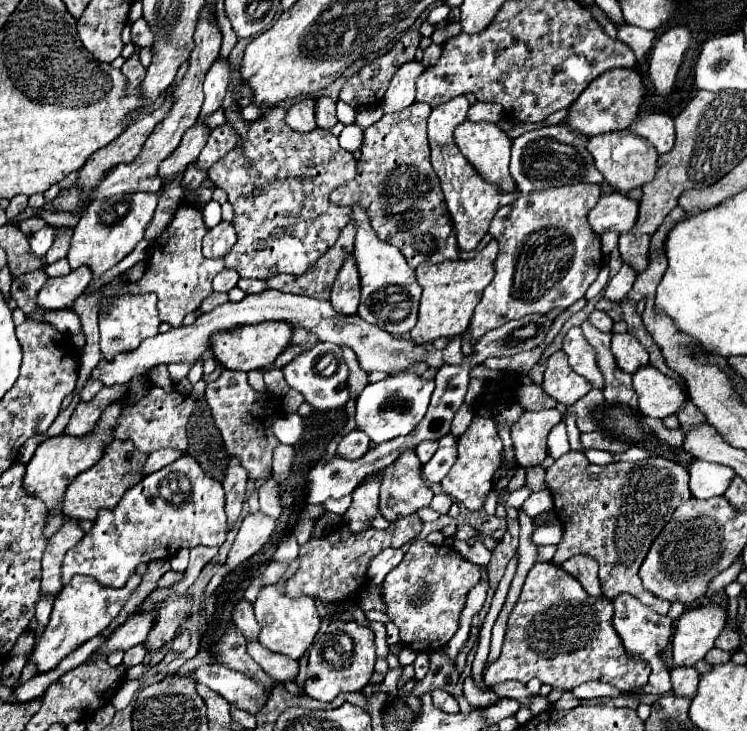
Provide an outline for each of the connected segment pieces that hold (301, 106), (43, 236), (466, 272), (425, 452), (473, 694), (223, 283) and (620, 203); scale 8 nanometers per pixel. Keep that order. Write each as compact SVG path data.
M306 99L296 103L294 107L288 109L286 115L286 123L294 129L294 131L312 131L316 127L316 99Z
M50 225L40 229L38 233L32 233L30 239L28 239L28 243L30 243L30 255L42 259L46 255L46 251L50 249L52 239L54 239L54 227L50 227Z
M492 239L474 259L468 261L444 261L438 265L422 263L416 267L416 279L422 285L422 297L420 297L420 311L418 311L418 323L410 331L410 337L414 343L424 345L438 337L454 337L462 335L468 325L470 317L474 315L474 309L482 297L482 291L494 277L494 259L498 255L498 243Z
M422 441L418 447L416 447L416 455L422 463L428 463L432 459L432 455L436 453L438 449L438 441Z
M468 677L466 681L464 681L464 697L466 697L466 701L474 707L474 709L484 709L484 707L488 707L490 703L494 705L494 693L486 693L486 691L482 691L482 689L478 689L476 685L474 685L474 681L472 681L472 677Z
M224 269L224 271L214 279L214 291L230 291L232 287L236 287L238 279L240 279L240 277L238 277L236 271Z
M620 193L602 195L596 207L588 213L588 223L598 235L604 235L608 231L628 233L634 227L636 219L638 203Z

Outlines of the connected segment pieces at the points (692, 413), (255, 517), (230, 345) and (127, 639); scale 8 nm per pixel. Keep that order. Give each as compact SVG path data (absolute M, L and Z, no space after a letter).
M686 401L686 405L682 405L682 409L676 413L682 429L690 429L692 425L700 425L700 423L706 423L704 415L696 409L696 405L692 401Z
M262 513L246 515L246 519L242 521L242 525L238 529L230 555L226 559L226 571L232 571L240 563L244 563L248 557L258 553L262 549L262 545L268 541L270 533L274 531L274 525L276 525L276 521Z
M268 321L258 325L246 325L246 329L232 329L230 333L214 333L212 337L212 351L216 359L226 369L236 371L252 371L264 369L276 361L280 353L284 353L292 341L292 325L286 321Z
M148 611L148 613L140 613L140 615L132 615L128 617L128 621L124 625L120 625L112 635L110 639L106 641L106 645L102 645L98 649L98 653L104 653L104 655L110 655L112 651L116 649L130 649L138 643L144 643L150 629L154 627L154 619L156 619L156 613L158 611Z

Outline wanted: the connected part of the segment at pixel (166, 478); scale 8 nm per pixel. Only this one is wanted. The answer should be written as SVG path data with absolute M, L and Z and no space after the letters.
M184 455L130 487L116 509L98 511L92 529L64 557L62 583L66 585L74 575L90 575L106 587L122 587L140 563L168 559L178 549L196 545L220 547L224 541L224 489L216 479L206 477L190 455Z

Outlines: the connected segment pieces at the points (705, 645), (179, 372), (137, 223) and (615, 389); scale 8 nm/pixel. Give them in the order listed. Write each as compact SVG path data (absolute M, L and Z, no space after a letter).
M706 603L686 611L674 629L672 641L672 667L686 667L694 665L696 661L704 659L704 655L714 647L722 625L726 623L726 613L722 607Z
M177 363L170 364L167 366L169 375L173 382L177 383L185 378L188 374L188 371L191 369L192 363Z
M142 191L94 201L90 209L84 209L82 219L74 227L72 247L68 251L70 267L78 269L80 265L88 265L94 275L102 275L104 271L112 269L126 255L130 255L134 247L142 241L144 231L152 221L156 205L158 205L158 193L142 193Z
M588 321L582 323L582 333L584 333L586 341L590 341L590 345L596 351L596 361L598 361L600 373L604 375L606 401L610 405L620 403L620 405L636 411L638 405L636 405L636 393L632 387L632 377L630 377L630 373L624 373L622 369L618 369L618 365L612 357L612 351L610 351L612 333L602 333Z

